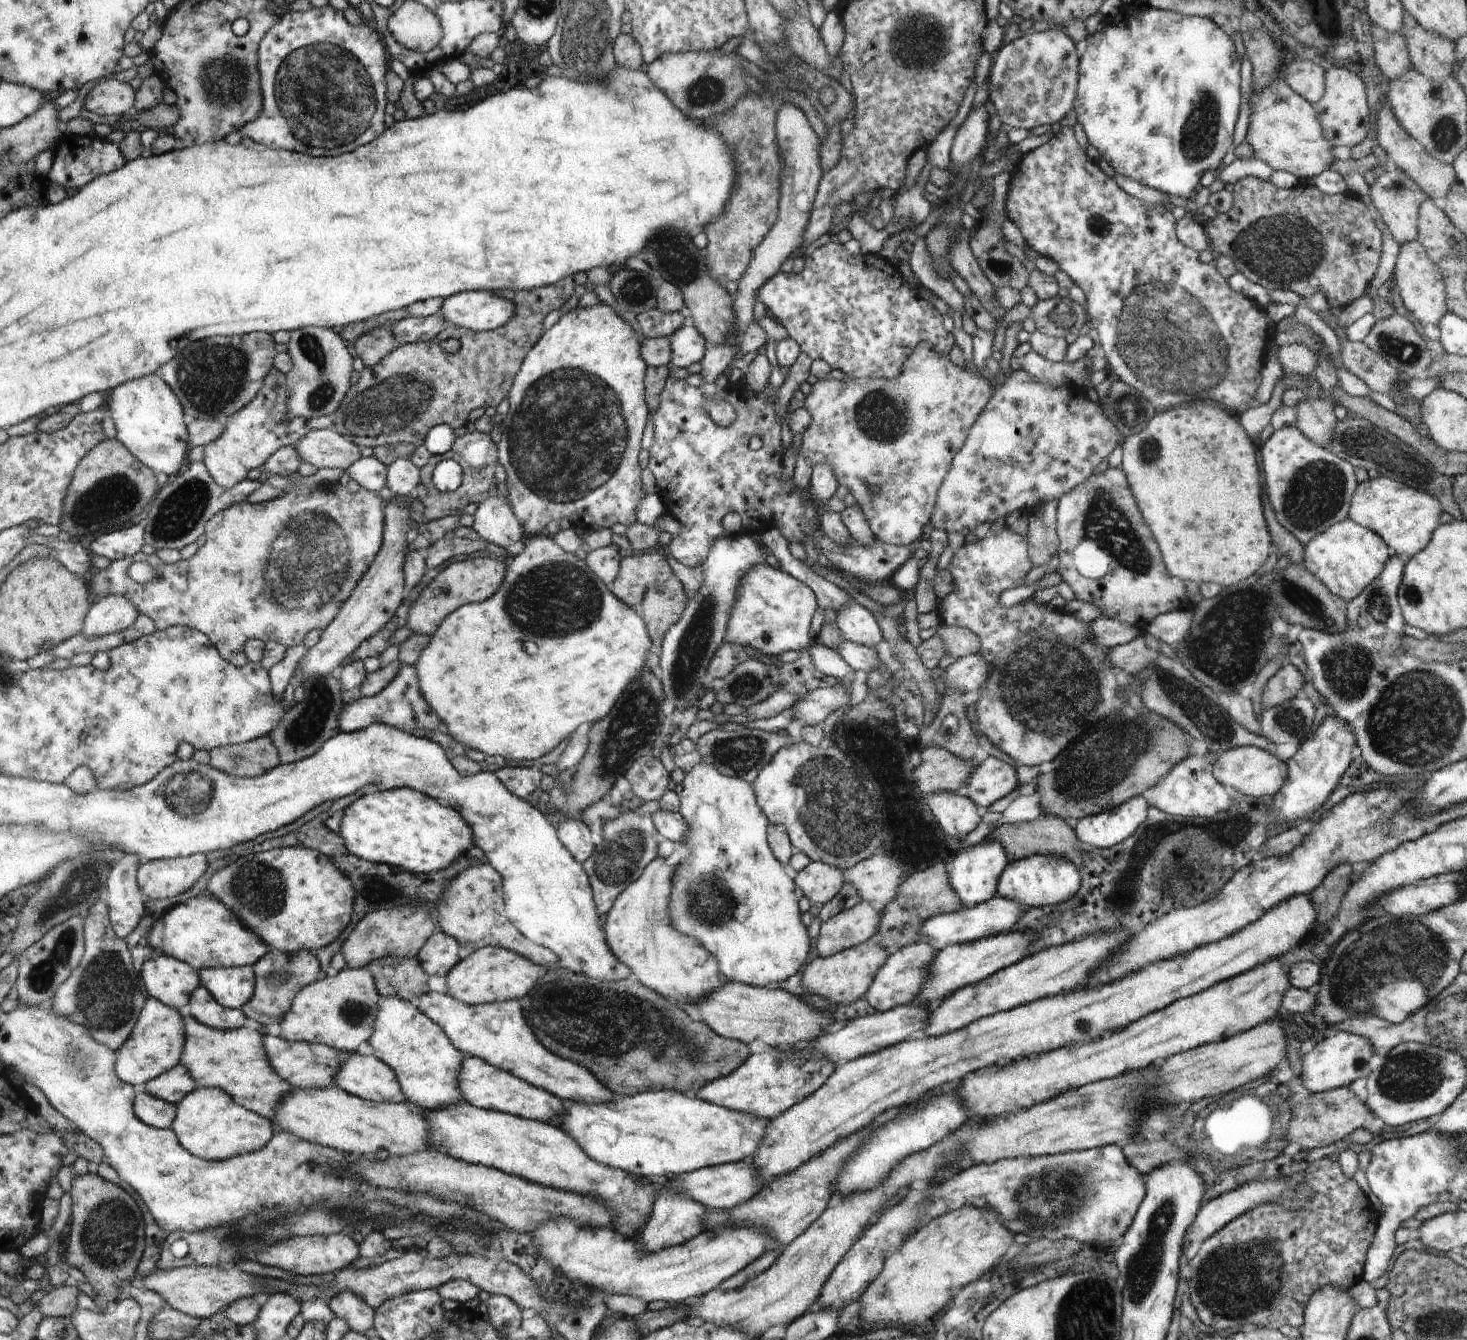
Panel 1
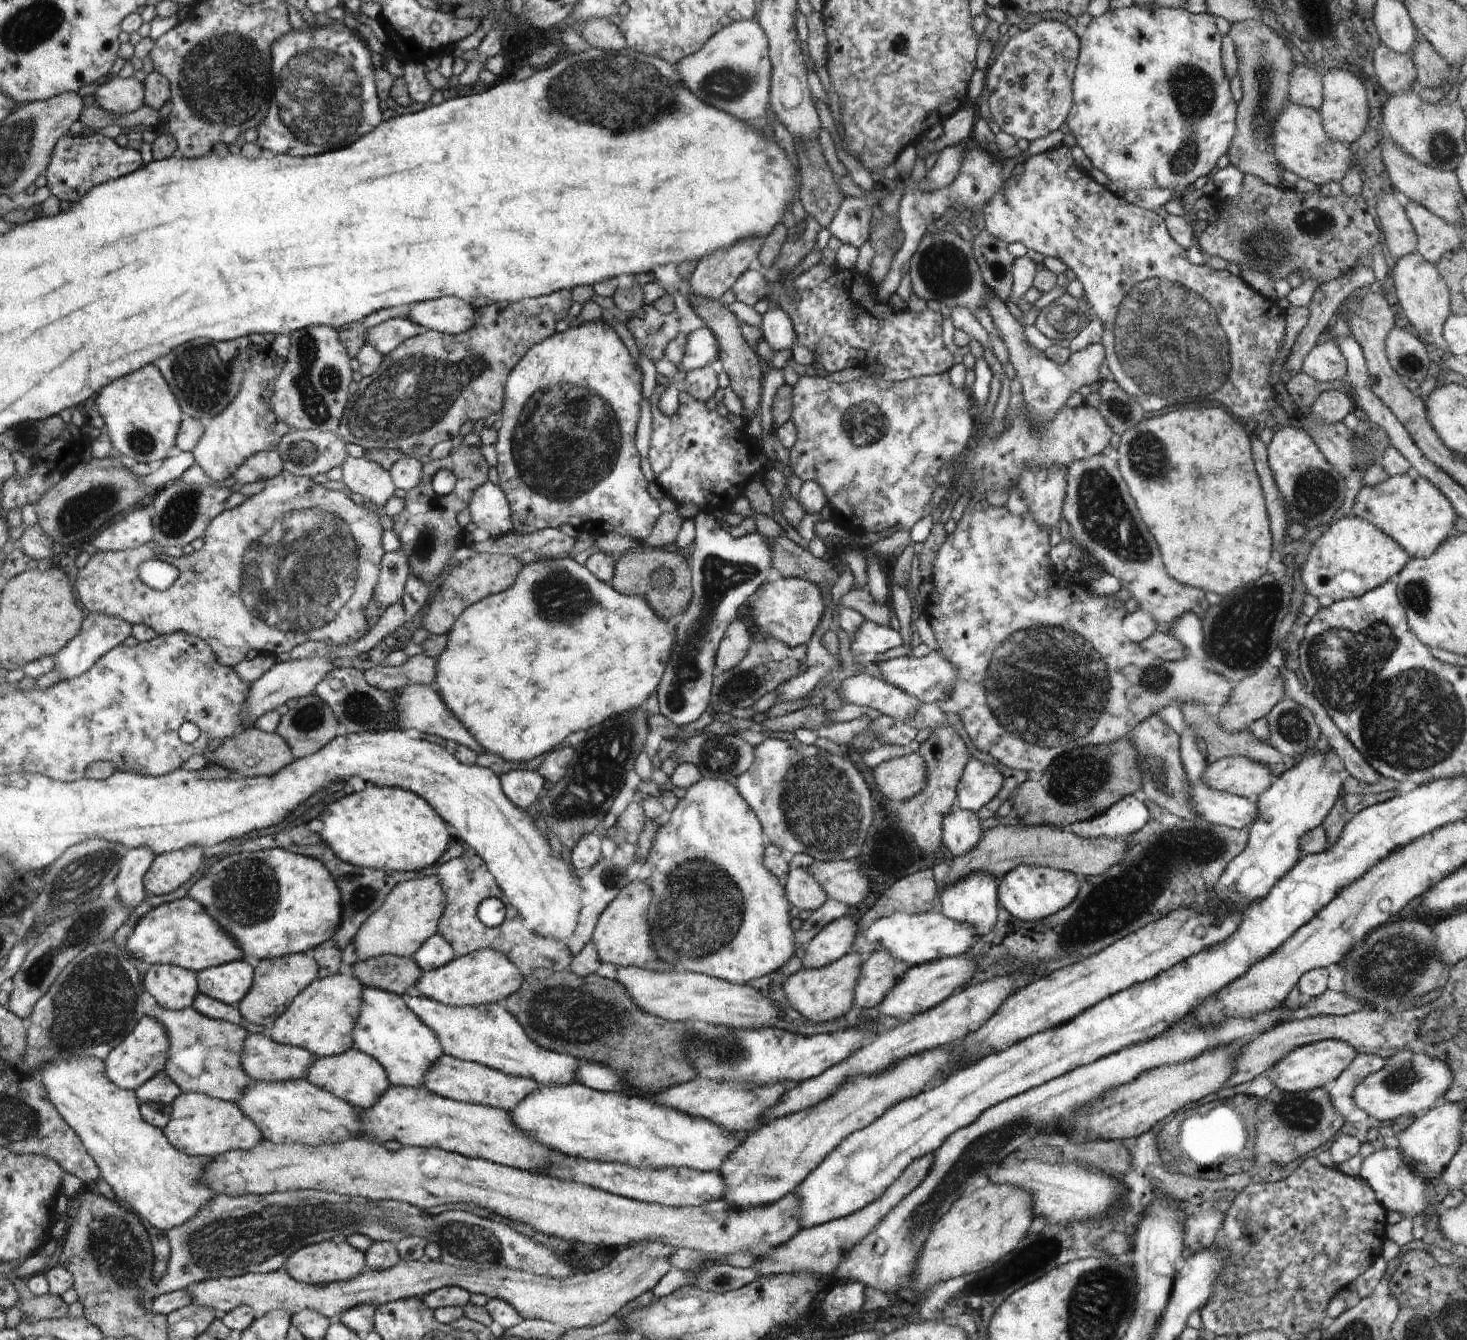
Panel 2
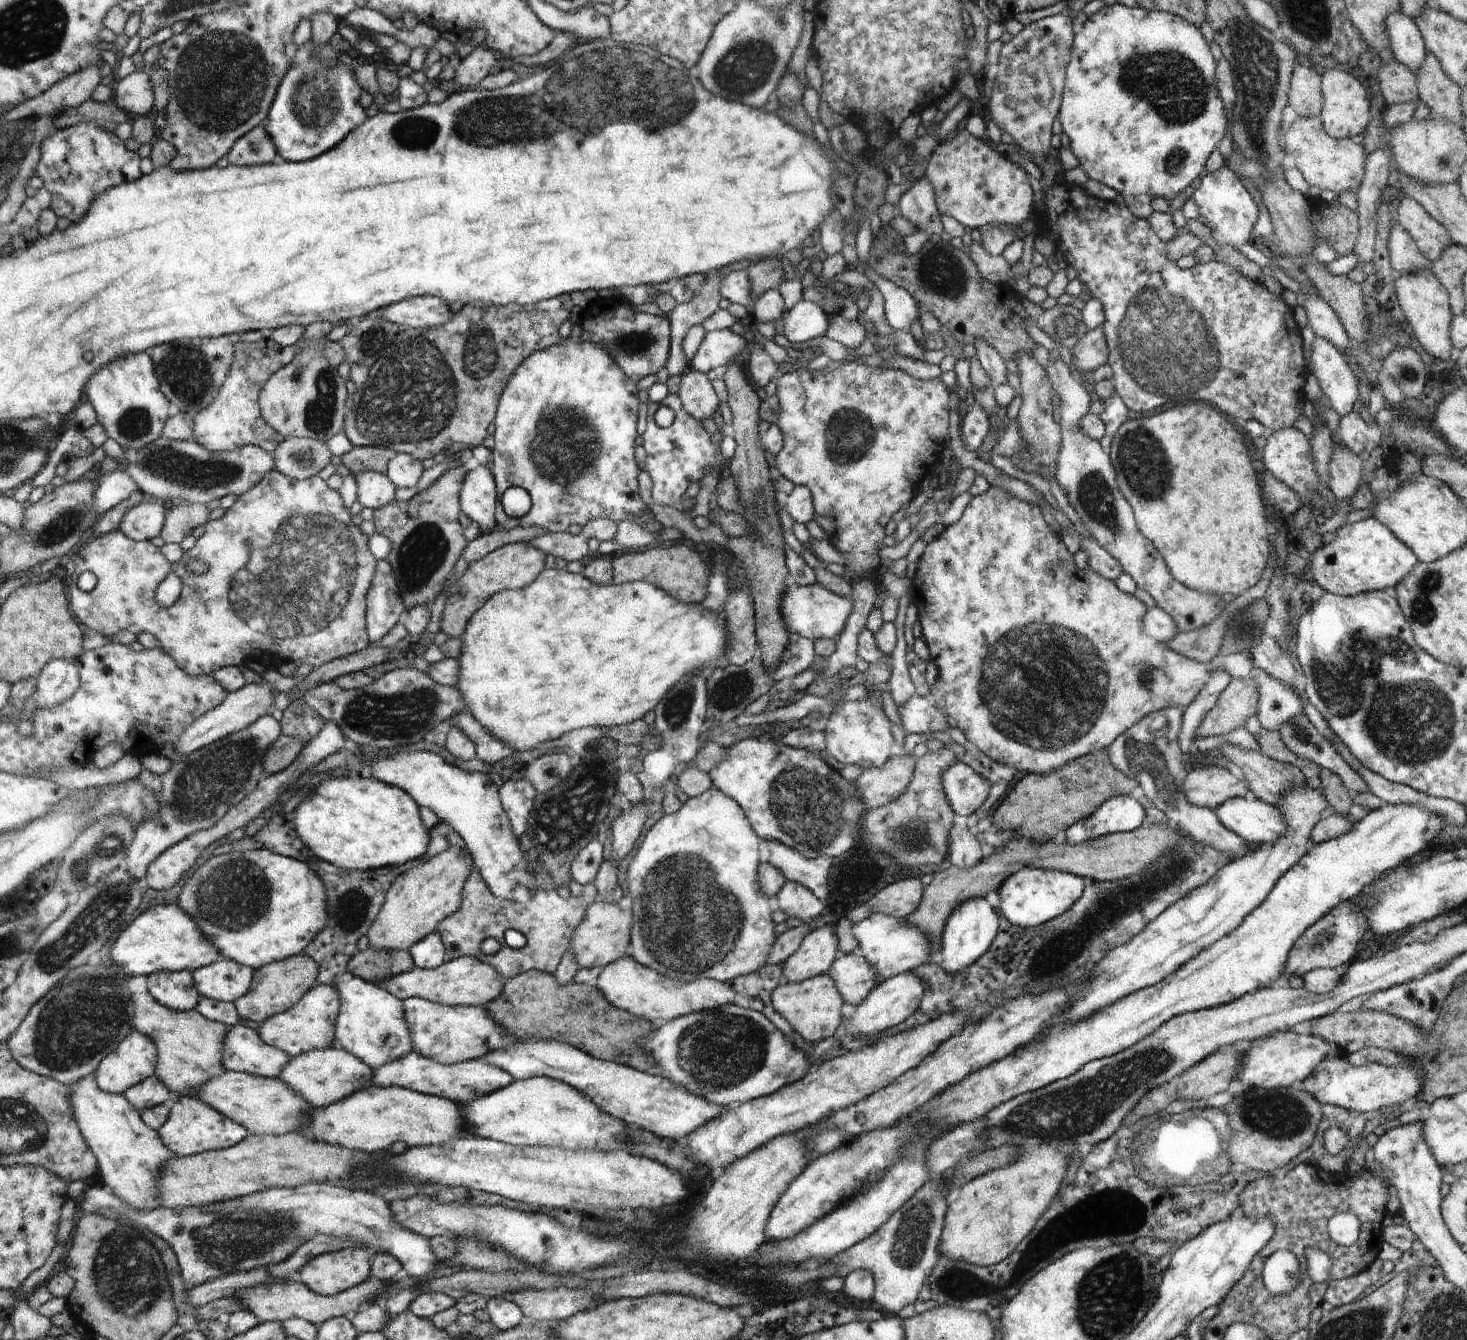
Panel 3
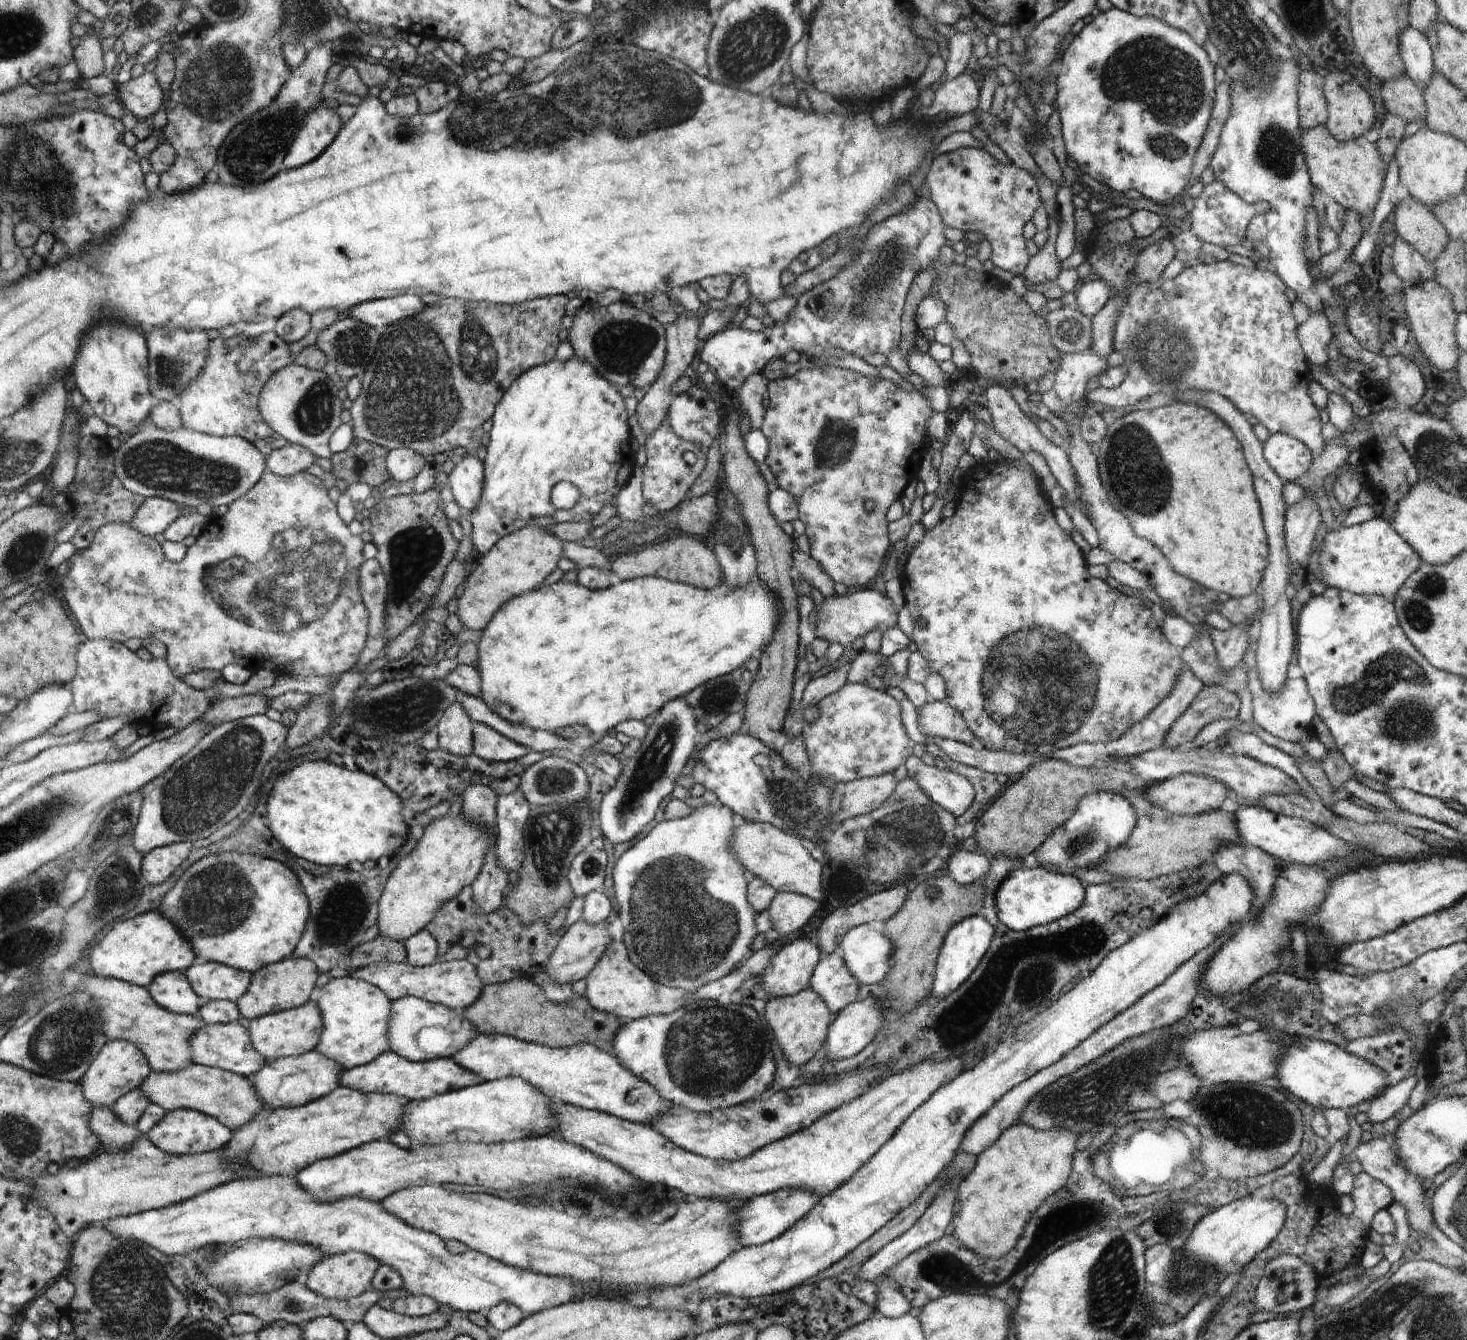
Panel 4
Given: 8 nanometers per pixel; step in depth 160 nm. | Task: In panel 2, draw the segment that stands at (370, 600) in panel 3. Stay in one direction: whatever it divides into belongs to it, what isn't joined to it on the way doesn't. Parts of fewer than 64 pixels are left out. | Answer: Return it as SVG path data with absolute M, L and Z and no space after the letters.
M392 551L384 555L382 571L373 596L380 608L386 609L391 604L400 602L410 575L411 566L404 551Z

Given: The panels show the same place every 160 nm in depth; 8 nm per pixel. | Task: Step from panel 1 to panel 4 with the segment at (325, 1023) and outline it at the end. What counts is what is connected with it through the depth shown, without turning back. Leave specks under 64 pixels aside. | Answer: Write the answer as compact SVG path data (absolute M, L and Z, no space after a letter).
M315 998L302 1006L252 1019L248 1030L255 1049L265 1058L266 1062L271 1062L280 1057L298 1056L314 1051L319 1040L322 1039L324 1021Z

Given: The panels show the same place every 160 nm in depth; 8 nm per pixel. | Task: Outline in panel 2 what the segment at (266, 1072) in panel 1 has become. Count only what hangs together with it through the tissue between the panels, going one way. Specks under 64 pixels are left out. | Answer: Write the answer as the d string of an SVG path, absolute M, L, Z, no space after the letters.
M159 1004L148 1015L160 1019L171 1032L171 1057L166 1069L184 1092L204 1093L231 1103L241 1100L254 1080L243 1068L244 1043L249 1035L244 1027L213 1019L195 1006L175 1011Z

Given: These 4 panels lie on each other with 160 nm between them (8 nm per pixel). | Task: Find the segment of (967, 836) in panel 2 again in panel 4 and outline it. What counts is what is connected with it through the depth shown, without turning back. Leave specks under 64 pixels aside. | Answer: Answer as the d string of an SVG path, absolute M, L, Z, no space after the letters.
M960 849L948 861L948 874L961 885L979 882L990 870L987 857L986 854Z

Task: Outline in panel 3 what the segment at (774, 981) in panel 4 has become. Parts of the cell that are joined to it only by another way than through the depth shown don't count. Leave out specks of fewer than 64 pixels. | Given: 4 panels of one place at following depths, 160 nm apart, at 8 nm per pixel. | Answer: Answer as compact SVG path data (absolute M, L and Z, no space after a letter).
M819 927L810 931L801 947L783 962L782 974L787 982L800 983L818 975L826 975L839 958L839 937L835 928Z

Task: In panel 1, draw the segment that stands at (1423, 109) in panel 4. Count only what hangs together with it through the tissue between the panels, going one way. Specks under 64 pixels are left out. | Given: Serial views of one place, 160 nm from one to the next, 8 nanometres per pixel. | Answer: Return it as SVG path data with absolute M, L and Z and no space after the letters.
M1373 24L1372 30L1378 68L1390 81L1398 78L1411 66L1405 38L1401 33L1386 32L1376 24Z

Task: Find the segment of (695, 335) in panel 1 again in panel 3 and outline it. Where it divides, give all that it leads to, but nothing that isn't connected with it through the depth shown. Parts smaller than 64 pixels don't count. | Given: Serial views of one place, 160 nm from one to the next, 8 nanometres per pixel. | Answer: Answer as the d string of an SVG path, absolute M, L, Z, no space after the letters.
M730 329L708 331L692 357L689 368L707 373L713 368L723 370L732 363L740 362L747 366L754 350L751 342Z

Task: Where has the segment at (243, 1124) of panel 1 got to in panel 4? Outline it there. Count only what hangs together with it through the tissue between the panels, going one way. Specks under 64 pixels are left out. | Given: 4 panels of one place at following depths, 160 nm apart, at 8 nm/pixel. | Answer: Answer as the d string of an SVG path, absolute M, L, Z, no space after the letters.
M180 1109L168 1112L166 1118L155 1126L147 1137L167 1153L186 1156L220 1151L230 1144L234 1135L233 1130L215 1116L194 1109Z

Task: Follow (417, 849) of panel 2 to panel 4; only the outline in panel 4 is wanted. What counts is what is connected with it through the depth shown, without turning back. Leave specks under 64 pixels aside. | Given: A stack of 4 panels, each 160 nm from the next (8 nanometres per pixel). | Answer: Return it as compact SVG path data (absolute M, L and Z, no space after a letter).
M326 760L300 762L293 770L280 774L276 779L269 800L268 809L272 834L288 848L294 856L306 858L322 865L348 867L350 862L362 865L376 864L382 856L396 854L407 843L408 826L402 820L402 799L377 776L344 767Z

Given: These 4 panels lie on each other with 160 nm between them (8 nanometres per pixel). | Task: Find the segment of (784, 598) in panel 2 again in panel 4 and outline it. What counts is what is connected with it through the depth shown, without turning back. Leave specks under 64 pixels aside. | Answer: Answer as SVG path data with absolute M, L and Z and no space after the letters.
M876 589L849 590L846 594L825 597L822 604L815 607L815 611L815 636L826 639L829 643L838 642L845 648L850 646L857 636L864 636L868 631L876 629L884 632L888 627L897 624L897 614L892 601Z

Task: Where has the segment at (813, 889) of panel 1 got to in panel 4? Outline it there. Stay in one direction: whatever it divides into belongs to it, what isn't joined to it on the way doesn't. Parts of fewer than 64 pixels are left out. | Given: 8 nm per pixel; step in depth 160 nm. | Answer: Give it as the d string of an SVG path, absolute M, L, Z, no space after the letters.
M777 892L768 907L773 928L780 936L800 930L810 916L818 912L820 904L812 897L789 892Z

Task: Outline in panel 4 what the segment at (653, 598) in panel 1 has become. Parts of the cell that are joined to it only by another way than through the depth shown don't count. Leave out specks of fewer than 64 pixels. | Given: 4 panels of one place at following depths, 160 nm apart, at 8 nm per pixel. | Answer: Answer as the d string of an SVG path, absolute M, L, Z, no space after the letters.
M687 535L667 539L660 544L647 545L646 548L630 554L622 553L610 563L614 581L627 581L638 577L660 577L677 583L686 583L699 589L715 589L720 584L720 565L714 552L702 542Z

